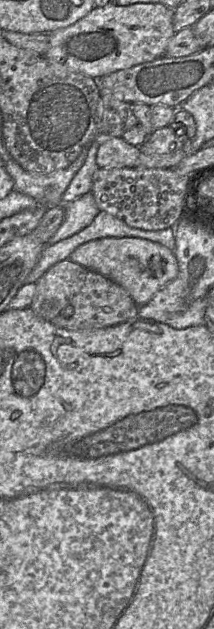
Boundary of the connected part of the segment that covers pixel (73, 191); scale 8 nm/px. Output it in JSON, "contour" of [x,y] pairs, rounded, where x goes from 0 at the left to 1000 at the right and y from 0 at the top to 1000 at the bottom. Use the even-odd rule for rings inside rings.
{"contour":[[[467,211],[411,238],[397,258],[332,286],[318,299],[290,310],[290,323],[318,323],[425,305],[435,278],[463,269],[449,248],[467,231],[495,226],[514,216]]]}

